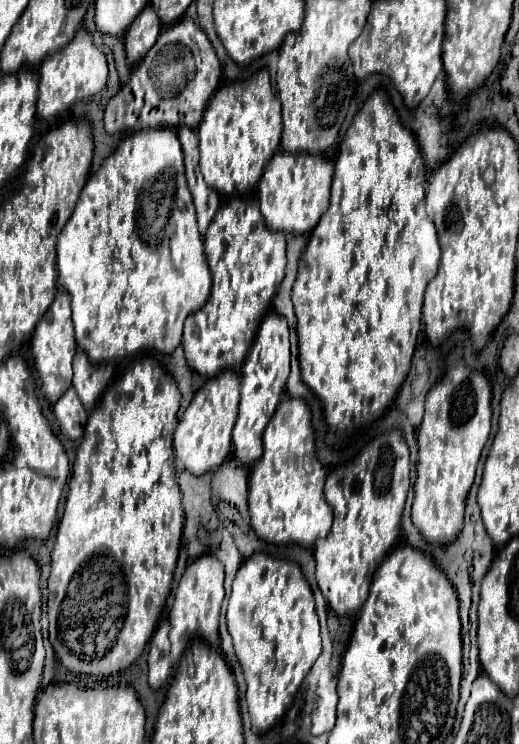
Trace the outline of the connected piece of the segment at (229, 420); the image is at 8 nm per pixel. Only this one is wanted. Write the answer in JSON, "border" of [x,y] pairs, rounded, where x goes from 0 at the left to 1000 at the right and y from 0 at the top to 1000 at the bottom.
{"border":[[[428,499],[378,526],[335,582],[339,617],[347,617],[355,630],[370,638],[393,638],[401,633],[412,633],[447,609],[447,577],[459,560],[459,531],[462,507],[455,499]]]}

